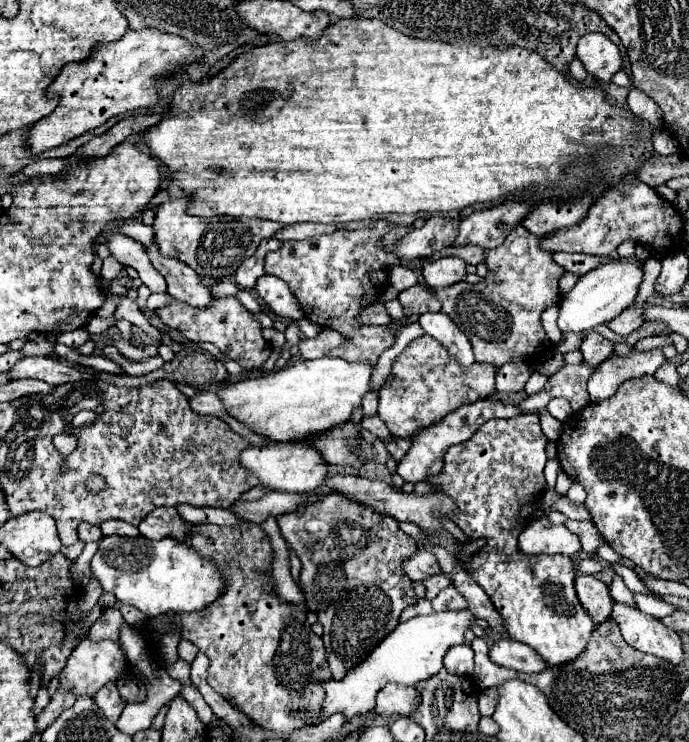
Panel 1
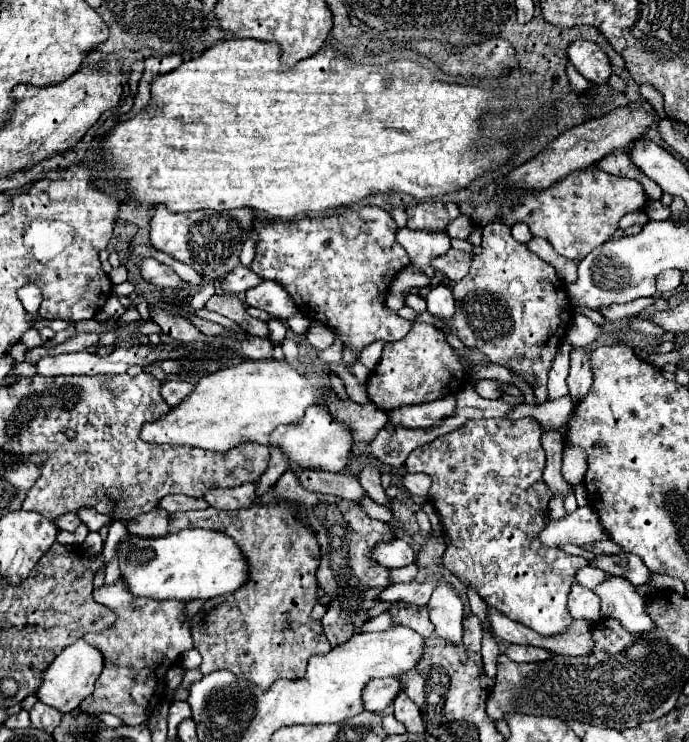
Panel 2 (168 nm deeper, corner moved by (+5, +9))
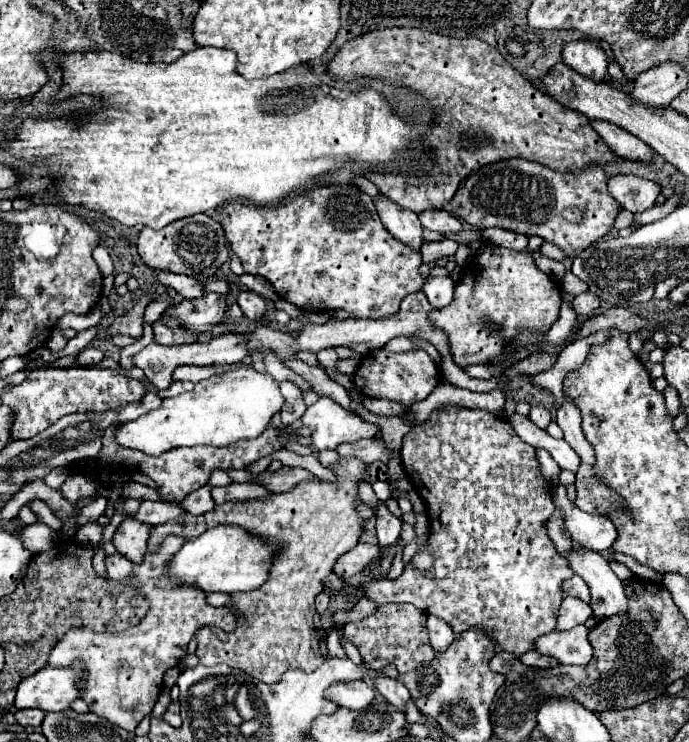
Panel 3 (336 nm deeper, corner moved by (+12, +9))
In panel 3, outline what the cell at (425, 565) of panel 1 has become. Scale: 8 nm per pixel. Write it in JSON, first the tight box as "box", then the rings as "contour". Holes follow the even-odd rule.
{"box":[332,542,382,578],"contour":[[[358,542],[350,552],[336,560],[336,566],[332,570],[338,572],[342,578],[350,578],[358,572],[364,572],[372,562],[378,562],[380,558],[382,558],[380,544]]]}

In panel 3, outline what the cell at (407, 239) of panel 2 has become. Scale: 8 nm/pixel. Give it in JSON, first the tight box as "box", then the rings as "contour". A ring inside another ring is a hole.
{"box":[374,196,426,250],"contour":[[[384,196],[376,198],[374,204],[382,224],[398,242],[412,250],[420,250],[422,244],[426,244],[426,240],[422,238],[424,228],[416,214],[412,214],[410,210],[400,210],[400,206],[392,206],[392,202],[388,202],[388,198]]]}

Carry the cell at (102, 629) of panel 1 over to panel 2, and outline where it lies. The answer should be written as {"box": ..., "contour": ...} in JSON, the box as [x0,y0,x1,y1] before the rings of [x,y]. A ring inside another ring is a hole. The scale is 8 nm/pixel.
{"box":[81,578,193,726],"contour":[[[123,578],[109,586],[95,588],[93,598],[95,602],[107,604],[107,608],[111,608],[117,614],[117,624],[109,630],[83,636],[87,644],[95,646],[103,654],[105,666],[97,680],[95,692],[87,698],[87,702],[81,704],[81,710],[115,714],[127,726],[147,722],[153,710],[151,702],[159,702],[154,698],[159,676],[171,666],[175,666],[183,652],[193,648],[193,618],[185,616],[187,602],[155,602],[153,598],[135,598],[127,590],[127,586],[123,586]]]}

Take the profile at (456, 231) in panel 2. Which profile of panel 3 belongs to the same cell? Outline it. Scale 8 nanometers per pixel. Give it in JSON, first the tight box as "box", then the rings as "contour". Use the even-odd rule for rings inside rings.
{"box":[420,210,462,236],"contour":[[[438,210],[438,212],[424,212],[420,214],[420,222],[424,228],[440,232],[444,236],[452,234],[452,232],[460,232],[462,230],[462,220],[446,210]]]}

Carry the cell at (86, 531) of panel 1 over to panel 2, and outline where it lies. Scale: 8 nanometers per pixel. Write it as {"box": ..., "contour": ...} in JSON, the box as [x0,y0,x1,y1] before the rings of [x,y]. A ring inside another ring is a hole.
{"box":[53,514,81,532],"contour":[[[65,514],[63,518],[57,518],[53,522],[59,530],[67,530],[67,532],[75,532],[75,528],[81,524],[81,520],[75,514]]]}

